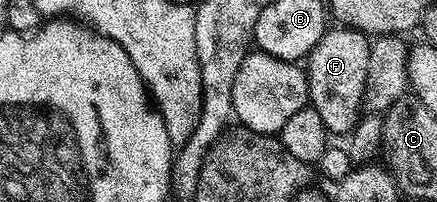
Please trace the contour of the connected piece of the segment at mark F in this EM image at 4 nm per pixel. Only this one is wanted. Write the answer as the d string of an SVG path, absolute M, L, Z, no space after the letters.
M334 25L324 33L324 37L320 37L305 60L304 70L310 90L309 106L320 113L331 136L348 136L359 121L363 110L362 98L367 80L370 45L371 40L361 31L345 25Z

